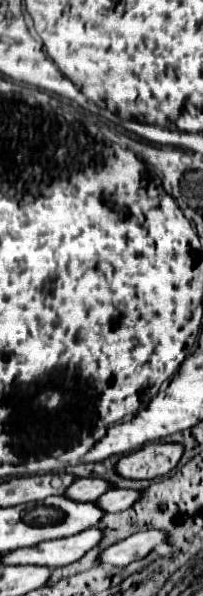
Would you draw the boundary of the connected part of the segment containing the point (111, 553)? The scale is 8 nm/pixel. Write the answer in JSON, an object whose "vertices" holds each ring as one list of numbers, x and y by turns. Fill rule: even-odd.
{"vertices":[[145,530,137,532,125,540,119,540,111,546,107,546,99,554,101,564,111,564,111,566,127,566,139,558,145,558,157,544,165,542,165,534,161,530]]}

